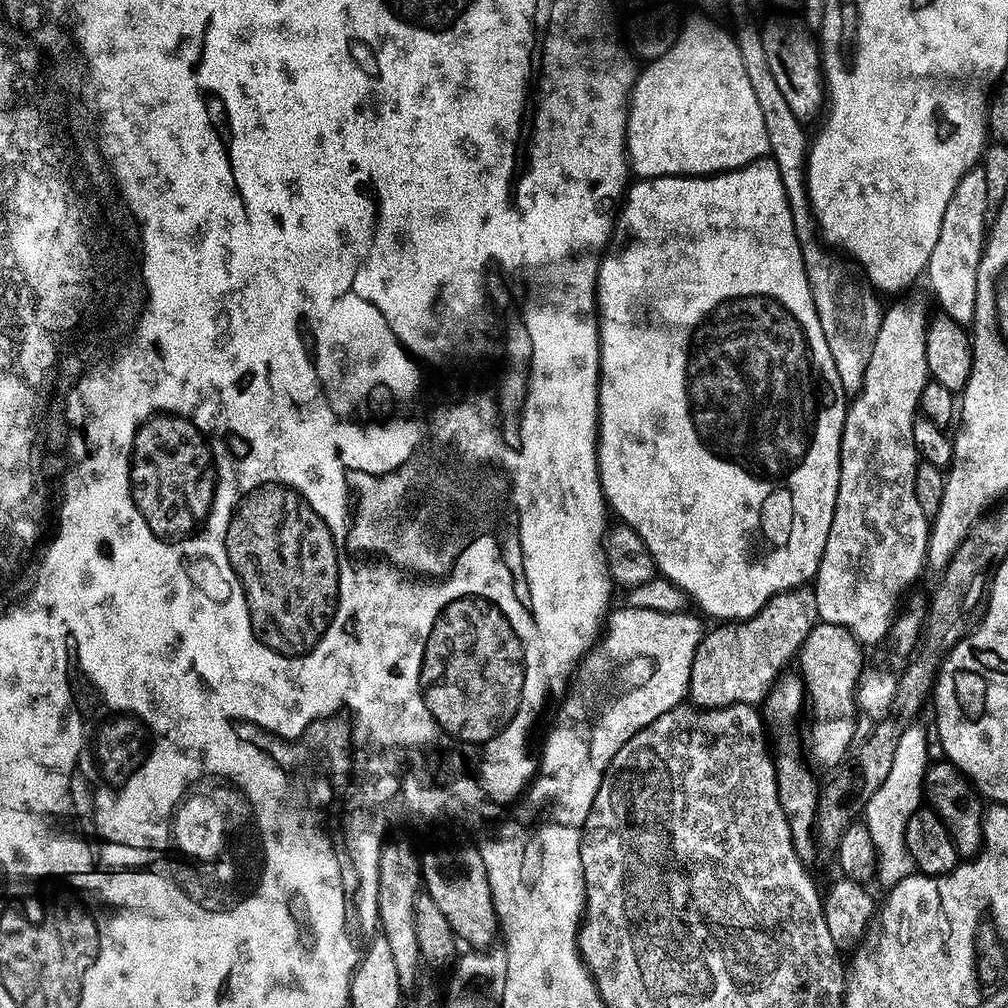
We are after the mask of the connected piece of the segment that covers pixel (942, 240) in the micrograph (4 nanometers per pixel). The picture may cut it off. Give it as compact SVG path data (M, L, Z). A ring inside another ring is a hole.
M983 167L969 168L958 182L940 222L938 242L928 259L926 280L941 304L943 315L961 326L971 325L976 317L976 279L978 266L984 257L986 225L990 220L987 206L986 174Z

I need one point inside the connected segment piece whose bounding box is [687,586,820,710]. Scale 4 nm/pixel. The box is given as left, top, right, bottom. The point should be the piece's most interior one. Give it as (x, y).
(737, 662)

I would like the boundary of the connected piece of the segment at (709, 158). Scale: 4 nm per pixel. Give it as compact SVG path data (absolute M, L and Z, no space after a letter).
M696 20L688 24L684 29L679 29L678 35L664 56L658 57L647 65L648 68L639 73L636 83L632 85L632 95L626 109L628 114L628 139L626 147L628 150L628 162L631 171L637 177L647 178L649 176L715 176L717 172L729 172L735 168L746 166L755 160L763 160L769 155L769 142L767 136L766 121L763 118L762 109L758 106L754 89L750 86L750 79L746 76L746 69L742 64L742 55L736 45L735 39L728 36L720 28L715 28L708 20Z

